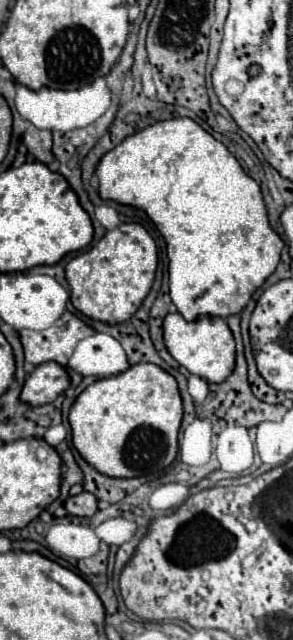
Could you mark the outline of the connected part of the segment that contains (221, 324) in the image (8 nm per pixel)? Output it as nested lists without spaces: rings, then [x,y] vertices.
[[[170,312],[164,318],[164,344],[172,358],[182,364],[190,374],[200,376],[208,382],[222,382],[234,370],[234,338],[224,318],[218,316],[200,316],[192,322],[184,320],[182,314]]]

